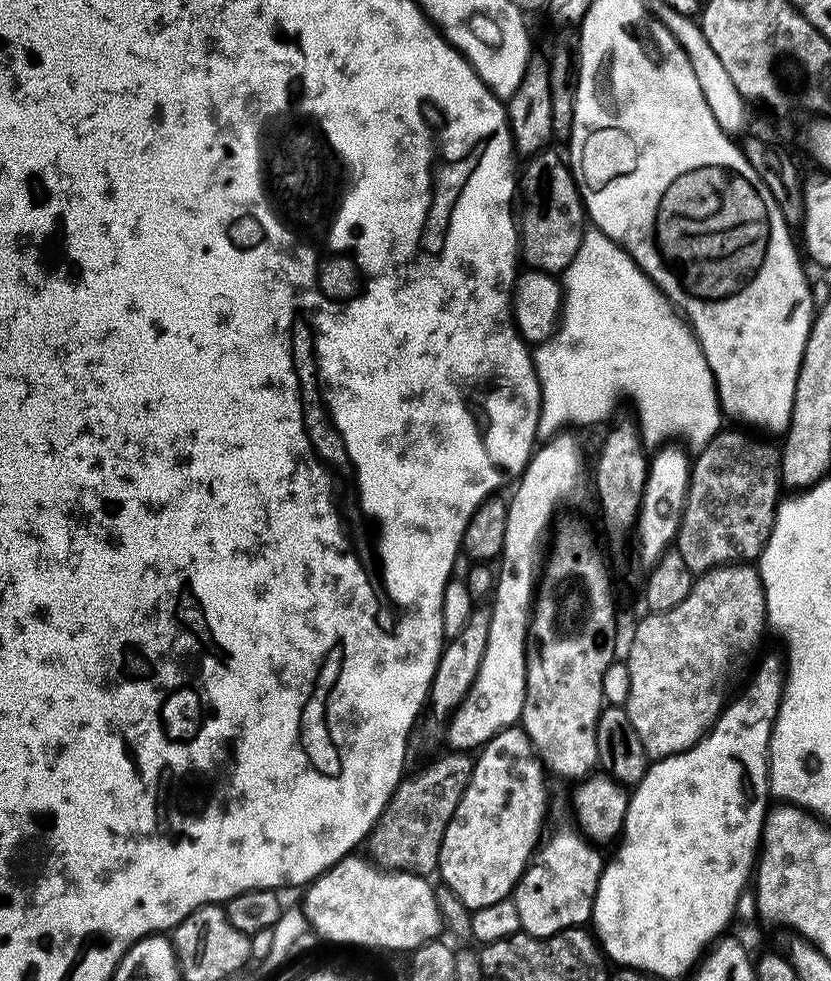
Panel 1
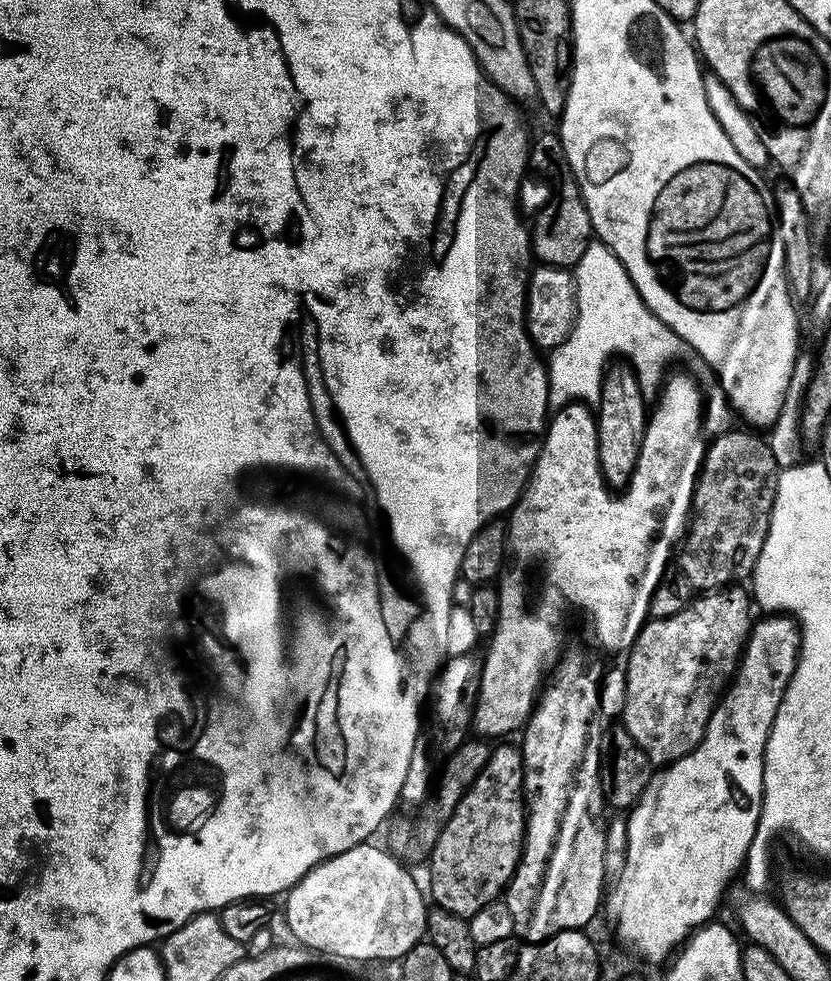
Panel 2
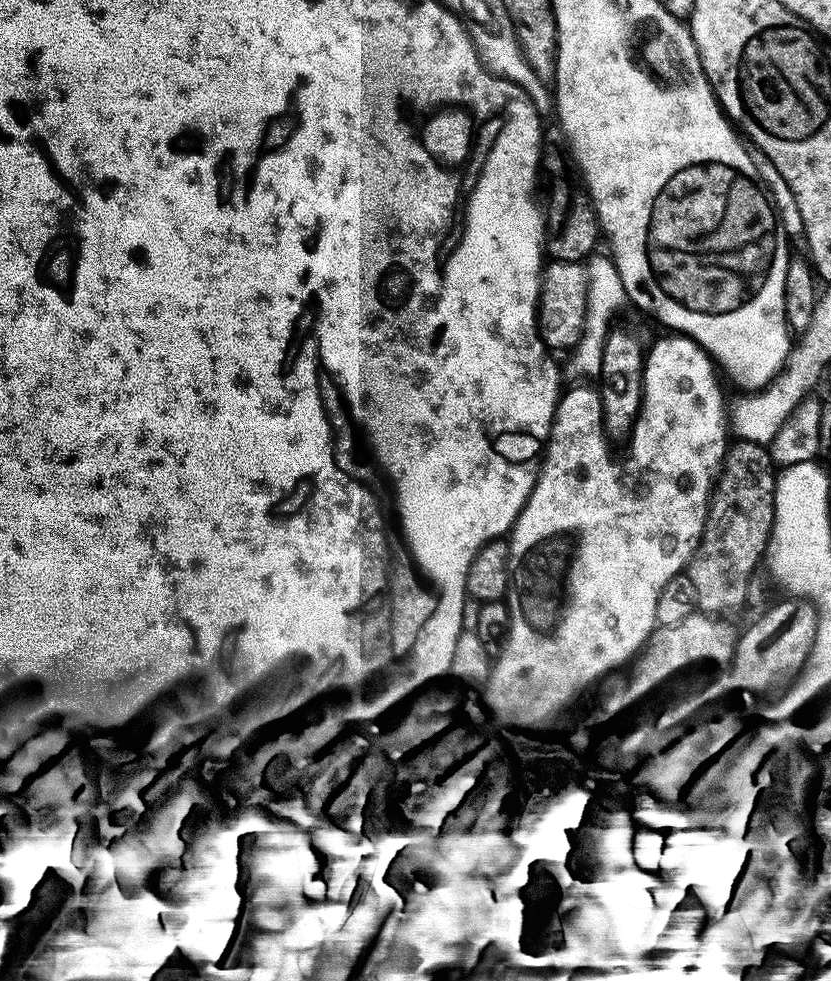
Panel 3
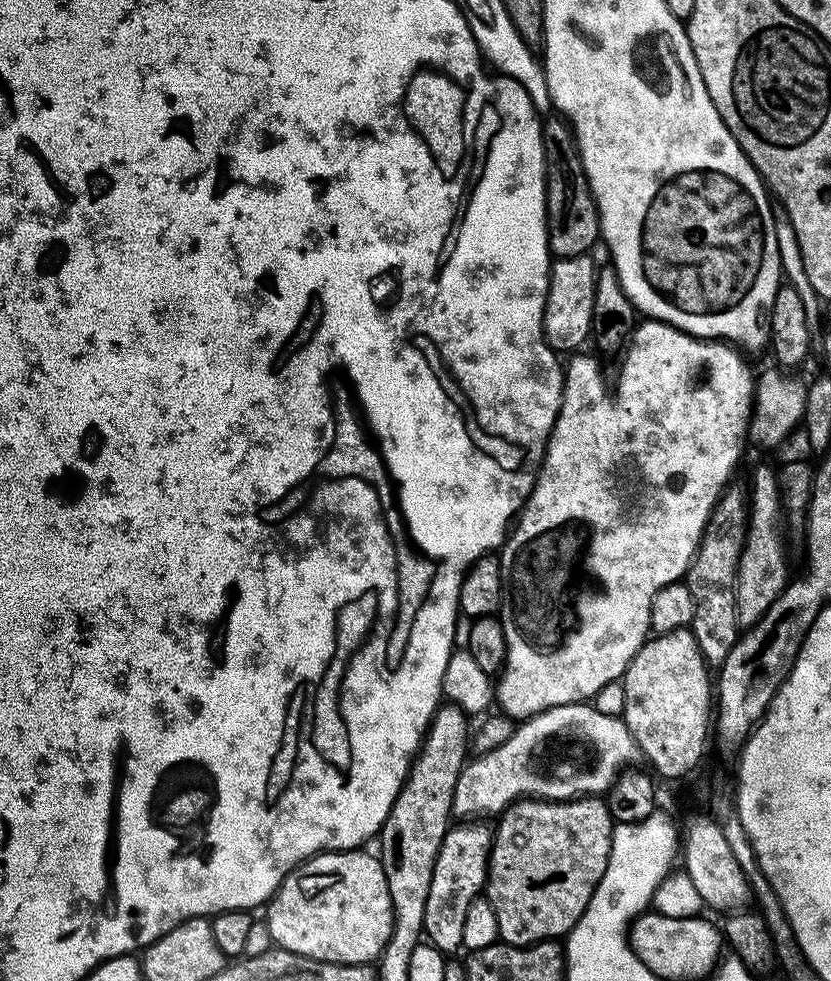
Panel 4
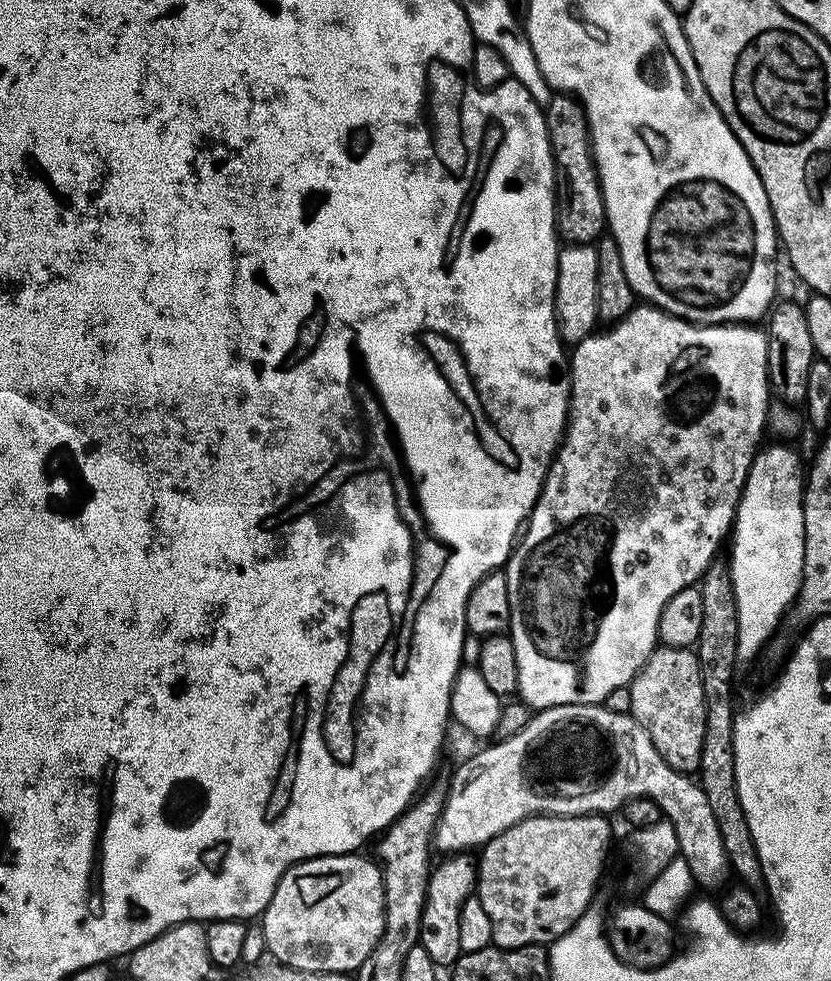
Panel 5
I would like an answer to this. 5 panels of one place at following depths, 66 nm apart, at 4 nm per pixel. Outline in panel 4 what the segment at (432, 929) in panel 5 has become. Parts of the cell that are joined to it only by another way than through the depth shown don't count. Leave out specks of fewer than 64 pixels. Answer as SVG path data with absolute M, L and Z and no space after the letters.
M460 822L445 834L437 861L434 862L433 877L428 887L428 902L425 906L425 921L430 929L459 926L472 901L481 895L488 880L488 855L492 852L492 832L478 822Z

